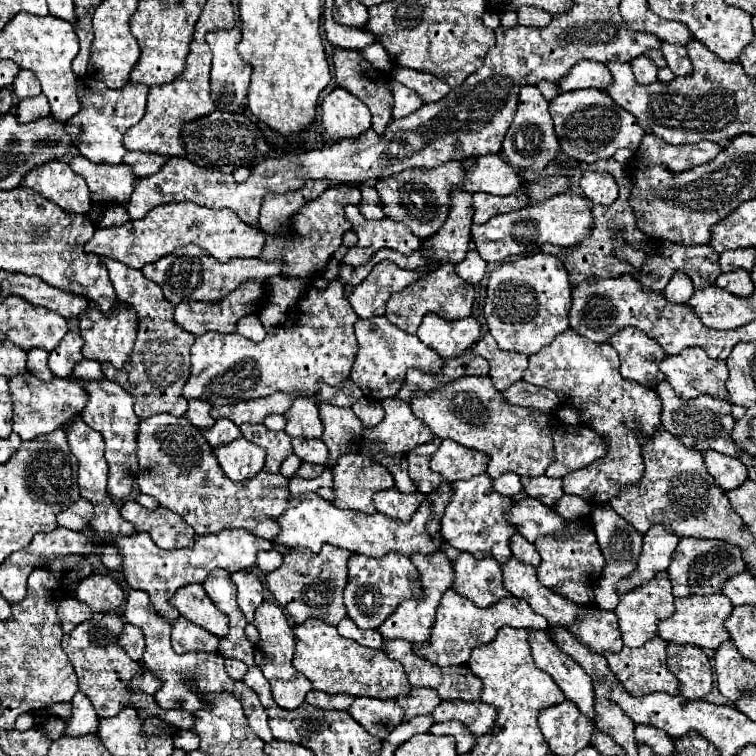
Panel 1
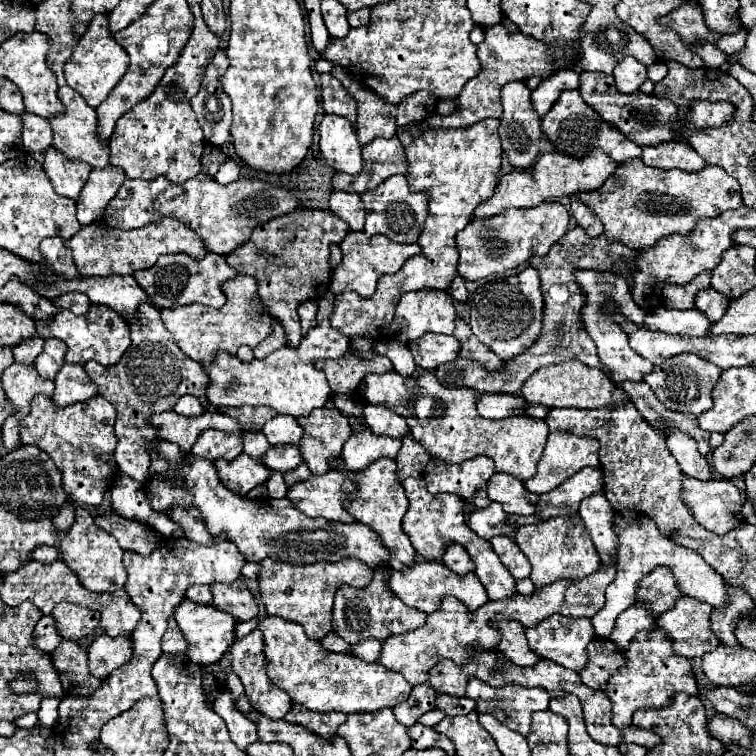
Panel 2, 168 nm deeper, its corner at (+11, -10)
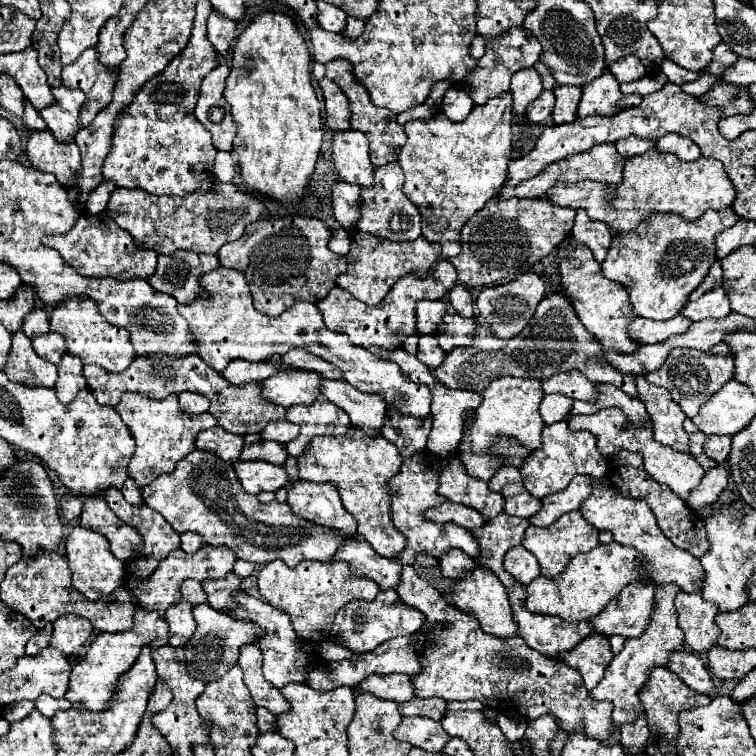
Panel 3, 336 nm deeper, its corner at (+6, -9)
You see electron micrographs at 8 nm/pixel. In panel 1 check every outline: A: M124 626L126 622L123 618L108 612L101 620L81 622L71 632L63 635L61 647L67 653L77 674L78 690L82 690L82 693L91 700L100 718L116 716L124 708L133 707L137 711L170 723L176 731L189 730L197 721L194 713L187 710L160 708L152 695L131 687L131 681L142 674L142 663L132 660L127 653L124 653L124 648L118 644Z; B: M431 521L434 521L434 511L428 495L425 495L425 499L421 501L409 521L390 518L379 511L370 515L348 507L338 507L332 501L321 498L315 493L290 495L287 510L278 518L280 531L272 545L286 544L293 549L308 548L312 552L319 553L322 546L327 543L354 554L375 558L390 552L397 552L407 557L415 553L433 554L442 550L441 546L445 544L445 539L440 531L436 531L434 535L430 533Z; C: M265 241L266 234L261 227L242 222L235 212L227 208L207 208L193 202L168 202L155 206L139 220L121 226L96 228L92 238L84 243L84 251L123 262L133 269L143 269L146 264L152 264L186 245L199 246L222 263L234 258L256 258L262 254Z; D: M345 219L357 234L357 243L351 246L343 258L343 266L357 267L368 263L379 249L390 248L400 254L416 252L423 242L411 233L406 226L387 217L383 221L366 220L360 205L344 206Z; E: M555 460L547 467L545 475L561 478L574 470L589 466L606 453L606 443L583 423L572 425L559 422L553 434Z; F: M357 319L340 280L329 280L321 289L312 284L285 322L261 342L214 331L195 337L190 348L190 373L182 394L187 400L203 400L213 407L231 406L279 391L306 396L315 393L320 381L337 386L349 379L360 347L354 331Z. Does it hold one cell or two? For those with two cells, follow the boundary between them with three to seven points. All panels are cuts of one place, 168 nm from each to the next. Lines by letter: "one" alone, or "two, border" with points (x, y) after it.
A: one
B: one
C: one
D: one
E: one
F: one

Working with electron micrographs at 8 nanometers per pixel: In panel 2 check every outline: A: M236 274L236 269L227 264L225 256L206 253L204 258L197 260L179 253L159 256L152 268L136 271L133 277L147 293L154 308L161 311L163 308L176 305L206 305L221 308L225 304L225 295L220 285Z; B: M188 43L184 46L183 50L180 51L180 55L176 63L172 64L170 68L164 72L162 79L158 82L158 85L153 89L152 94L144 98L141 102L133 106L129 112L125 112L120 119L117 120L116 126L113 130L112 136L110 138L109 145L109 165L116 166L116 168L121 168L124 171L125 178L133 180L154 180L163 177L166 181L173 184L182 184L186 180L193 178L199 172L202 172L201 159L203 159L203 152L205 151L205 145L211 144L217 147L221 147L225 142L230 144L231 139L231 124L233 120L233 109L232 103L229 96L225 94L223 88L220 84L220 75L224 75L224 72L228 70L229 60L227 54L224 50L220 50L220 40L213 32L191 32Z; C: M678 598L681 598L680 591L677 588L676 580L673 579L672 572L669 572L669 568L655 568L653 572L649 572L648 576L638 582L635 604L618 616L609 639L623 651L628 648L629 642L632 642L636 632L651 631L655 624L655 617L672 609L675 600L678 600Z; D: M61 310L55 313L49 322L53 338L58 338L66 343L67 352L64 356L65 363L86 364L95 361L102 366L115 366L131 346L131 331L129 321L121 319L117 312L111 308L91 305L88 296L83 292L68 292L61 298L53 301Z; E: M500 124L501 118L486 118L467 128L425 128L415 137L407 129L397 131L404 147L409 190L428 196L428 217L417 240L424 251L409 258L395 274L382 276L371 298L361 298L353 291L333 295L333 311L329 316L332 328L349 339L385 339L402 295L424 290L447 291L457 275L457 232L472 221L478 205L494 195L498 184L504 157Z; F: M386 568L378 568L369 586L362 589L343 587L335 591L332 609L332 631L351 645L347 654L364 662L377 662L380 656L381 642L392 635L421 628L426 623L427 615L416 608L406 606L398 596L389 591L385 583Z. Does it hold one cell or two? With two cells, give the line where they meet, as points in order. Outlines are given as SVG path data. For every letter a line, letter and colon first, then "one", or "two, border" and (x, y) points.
A: one
B: two, border (219, 49), (206, 66), (199, 88), (189, 102), (201, 128), (203, 140), (206, 143)
C: two, border (635, 603), (642, 603), (654, 617)
D: two, border (91, 305), (82, 314), (74, 313), (65, 308), (61, 309)
E: one
F: two, border (380, 643), (377, 639), (369, 638), (351, 645)

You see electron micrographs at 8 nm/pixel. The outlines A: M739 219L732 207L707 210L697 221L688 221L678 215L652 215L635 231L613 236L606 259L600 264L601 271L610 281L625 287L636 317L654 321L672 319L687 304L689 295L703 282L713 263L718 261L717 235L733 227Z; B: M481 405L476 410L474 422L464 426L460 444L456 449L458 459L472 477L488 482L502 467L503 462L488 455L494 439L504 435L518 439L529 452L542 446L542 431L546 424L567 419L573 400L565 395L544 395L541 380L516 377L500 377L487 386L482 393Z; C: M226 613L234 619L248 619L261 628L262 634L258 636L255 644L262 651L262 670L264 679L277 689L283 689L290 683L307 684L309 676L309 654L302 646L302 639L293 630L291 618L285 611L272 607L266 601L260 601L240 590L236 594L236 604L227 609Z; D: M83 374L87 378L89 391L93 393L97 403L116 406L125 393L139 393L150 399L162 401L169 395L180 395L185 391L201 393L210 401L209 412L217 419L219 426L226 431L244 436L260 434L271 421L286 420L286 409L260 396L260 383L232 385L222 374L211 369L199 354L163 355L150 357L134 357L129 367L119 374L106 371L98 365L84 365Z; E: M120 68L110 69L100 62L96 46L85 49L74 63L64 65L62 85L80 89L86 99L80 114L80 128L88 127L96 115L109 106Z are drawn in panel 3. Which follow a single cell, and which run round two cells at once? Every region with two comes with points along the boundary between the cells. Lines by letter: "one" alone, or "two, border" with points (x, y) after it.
A: one
B: two, border (544, 396), (539, 403), (538, 412), (546, 423)
C: one
D: one
E: one

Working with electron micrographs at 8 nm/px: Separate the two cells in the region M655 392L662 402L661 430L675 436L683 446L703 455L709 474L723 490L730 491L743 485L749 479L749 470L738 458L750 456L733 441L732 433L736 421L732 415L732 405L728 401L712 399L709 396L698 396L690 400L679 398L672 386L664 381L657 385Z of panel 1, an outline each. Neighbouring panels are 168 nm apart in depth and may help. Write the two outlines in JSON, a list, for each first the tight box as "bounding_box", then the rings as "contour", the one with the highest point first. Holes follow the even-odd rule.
[{"bounding_box":[655,381,750,458],"contour":[[[666,381],[659,383],[655,392],[662,402],[661,430],[675,436],[683,446],[687,446],[687,448],[691,448],[702,455],[705,455],[707,451],[715,450],[715,452],[720,452],[725,456],[730,456],[730,458],[750,456],[733,441],[732,433],[736,421],[732,415],[732,405],[728,401],[712,399],[706,395],[683,400],[675,394],[672,386]]]},{"bounding_box":[703,450,749,491],"contour":[[[715,450],[703,455],[709,474],[723,490],[730,491],[743,485],[749,479],[749,470],[738,458],[730,458]]]}]

